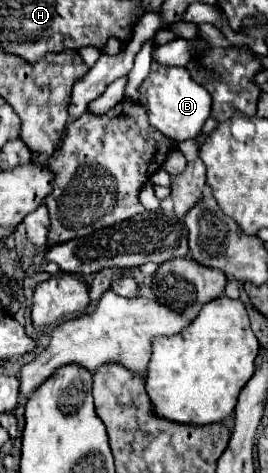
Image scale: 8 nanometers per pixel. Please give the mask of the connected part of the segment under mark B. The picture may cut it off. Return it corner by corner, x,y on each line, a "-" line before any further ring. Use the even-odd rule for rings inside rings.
152,61
150,75
142,81
142,87
138,87
140,103
144,105
150,125
162,131
166,137
180,141
192,139
200,133
204,121
210,117
210,95
208,91
196,83
186,67
166,67
156,61

